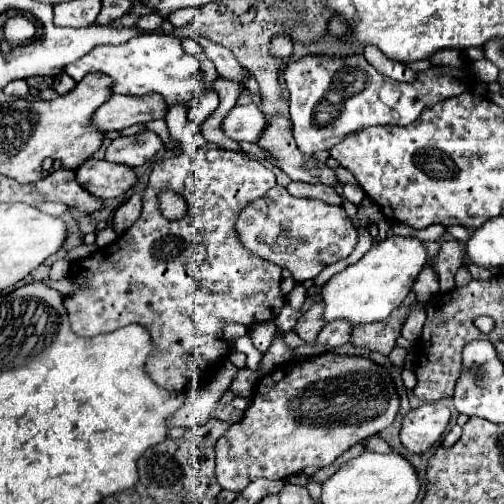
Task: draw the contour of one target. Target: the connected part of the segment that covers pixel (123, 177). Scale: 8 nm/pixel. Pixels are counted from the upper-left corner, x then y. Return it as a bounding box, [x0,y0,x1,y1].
[76,159,138,199]

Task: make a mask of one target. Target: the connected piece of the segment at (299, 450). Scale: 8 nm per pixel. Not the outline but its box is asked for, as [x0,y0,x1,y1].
[216,355,398,493]

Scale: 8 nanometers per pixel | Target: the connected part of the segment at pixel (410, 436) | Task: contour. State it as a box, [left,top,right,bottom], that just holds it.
[402,401,450,453]

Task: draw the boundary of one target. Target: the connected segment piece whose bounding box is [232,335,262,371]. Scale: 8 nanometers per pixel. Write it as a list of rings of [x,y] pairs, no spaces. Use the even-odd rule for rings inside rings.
[[[244,335],[244,337],[236,339],[236,341],[232,343],[232,347],[234,347],[234,351],[242,351],[242,353],[246,353],[246,355],[250,357],[250,369],[252,369],[252,371],[256,371],[258,361],[262,359],[262,353],[258,353],[258,349],[254,347],[254,343],[252,343],[250,335]]]

